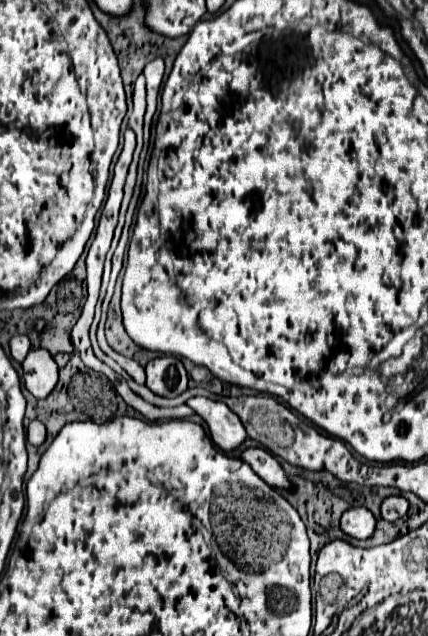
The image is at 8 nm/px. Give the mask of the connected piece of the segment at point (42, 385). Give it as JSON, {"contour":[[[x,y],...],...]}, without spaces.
{"contour":[[[44,348],[30,350],[30,354],[22,362],[22,370],[24,386],[34,398],[46,398],[58,382],[58,366],[50,352]]]}

